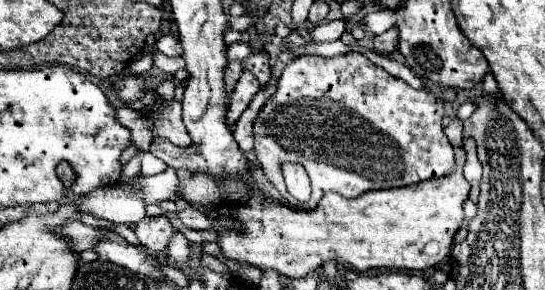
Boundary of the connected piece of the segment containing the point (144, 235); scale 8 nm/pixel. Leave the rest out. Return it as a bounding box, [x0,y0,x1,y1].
[135,215,177,253]

